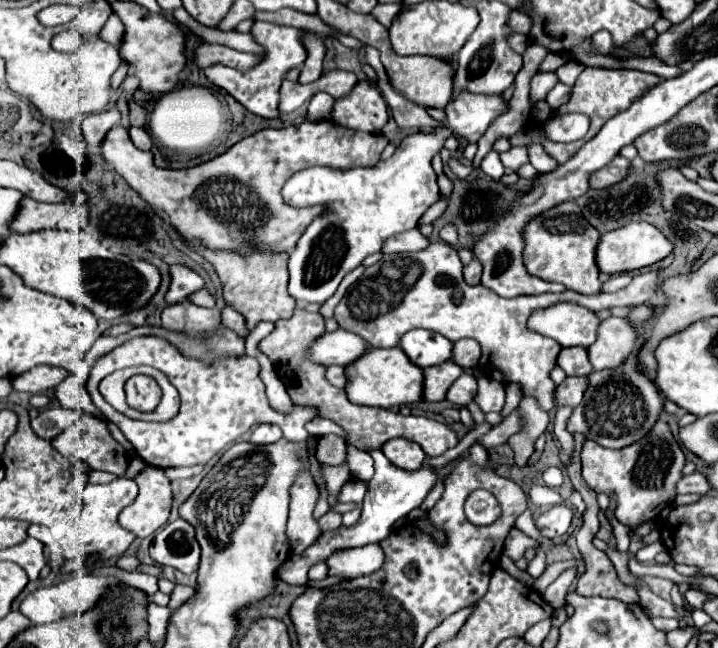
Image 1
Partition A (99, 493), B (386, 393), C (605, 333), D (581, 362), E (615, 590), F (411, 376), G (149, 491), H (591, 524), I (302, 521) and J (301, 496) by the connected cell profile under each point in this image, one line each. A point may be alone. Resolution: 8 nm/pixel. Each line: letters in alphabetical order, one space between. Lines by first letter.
A
B F
C
D
E H
G
I J

